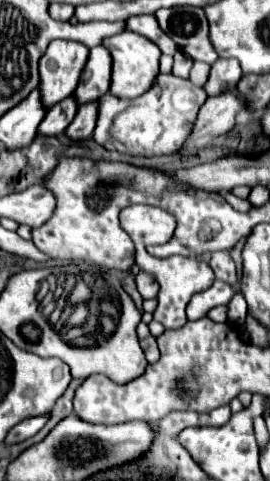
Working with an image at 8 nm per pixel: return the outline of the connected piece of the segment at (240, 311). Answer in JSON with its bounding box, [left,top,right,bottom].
[228,291,248,325]

